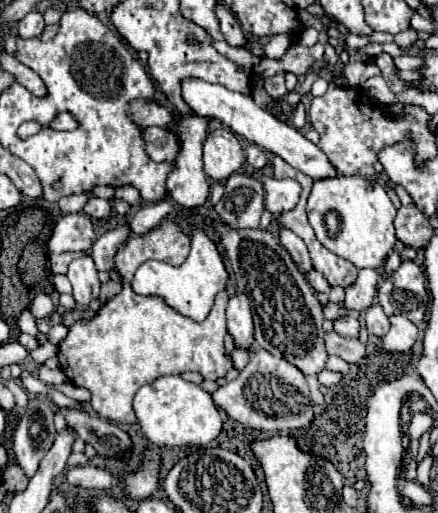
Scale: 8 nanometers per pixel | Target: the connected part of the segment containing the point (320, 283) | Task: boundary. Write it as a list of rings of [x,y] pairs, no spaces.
[[[310,270],[310,272],[306,272],[306,278],[308,278],[308,282],[310,282],[310,286],[316,290],[316,292],[330,292],[330,284],[328,284],[328,280],[320,274],[320,272],[316,272],[316,270]]]

